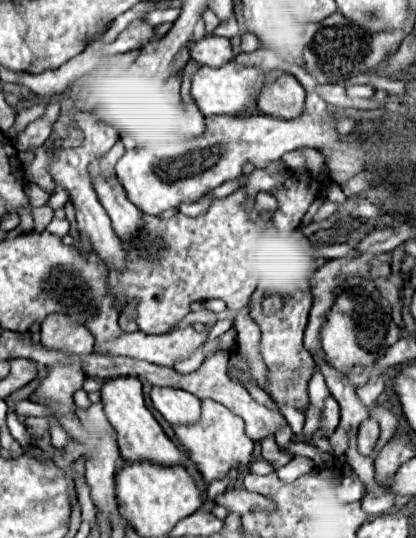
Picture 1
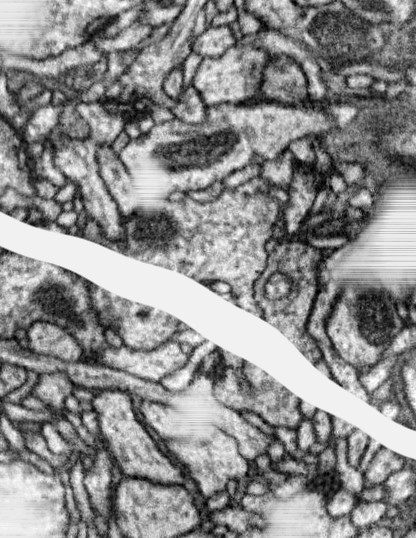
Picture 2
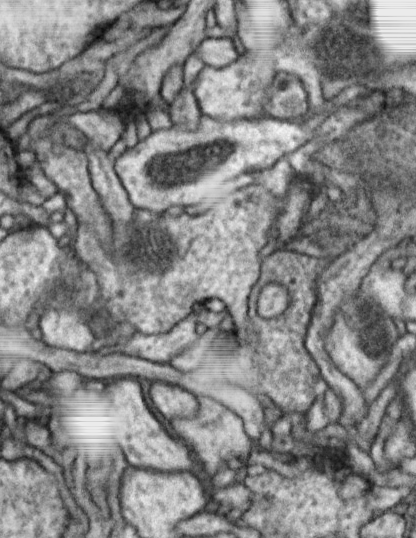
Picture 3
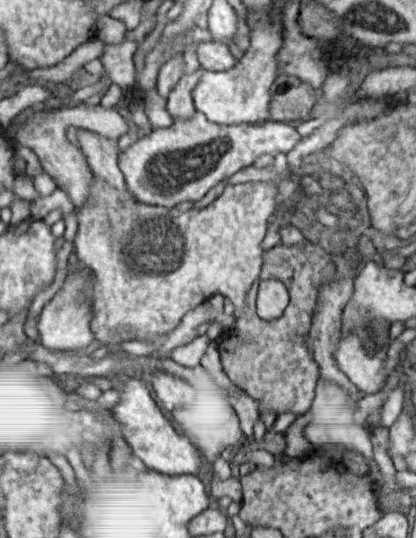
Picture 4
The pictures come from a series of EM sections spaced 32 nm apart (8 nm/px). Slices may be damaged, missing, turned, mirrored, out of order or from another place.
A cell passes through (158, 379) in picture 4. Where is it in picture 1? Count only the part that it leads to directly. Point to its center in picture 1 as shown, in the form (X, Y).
(178, 407)

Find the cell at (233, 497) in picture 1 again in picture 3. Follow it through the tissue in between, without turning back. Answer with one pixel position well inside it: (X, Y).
(238, 495)

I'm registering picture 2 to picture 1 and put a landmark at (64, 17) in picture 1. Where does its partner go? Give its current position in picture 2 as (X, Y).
(65, 5)

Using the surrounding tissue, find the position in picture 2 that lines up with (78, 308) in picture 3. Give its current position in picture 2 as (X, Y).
(65, 319)

